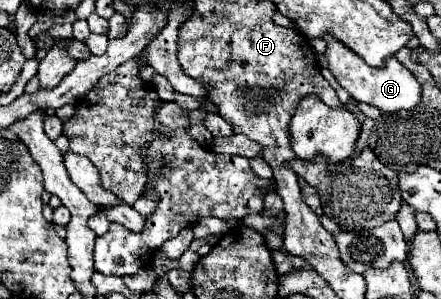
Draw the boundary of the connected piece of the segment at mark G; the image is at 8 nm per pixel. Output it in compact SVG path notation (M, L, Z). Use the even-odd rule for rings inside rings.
M325 34L321 36L327 42L327 62L329 62L329 70L335 76L335 80L341 84L341 88L345 88L349 92L349 96L357 102L367 102L375 108L379 108L381 112L399 112L399 110L411 110L419 104L421 100L421 84L415 80L415 76L395 58L387 58L387 66L381 68L371 68L367 66L355 52L351 52L347 46L343 46L343 42L335 40L333 34Z

